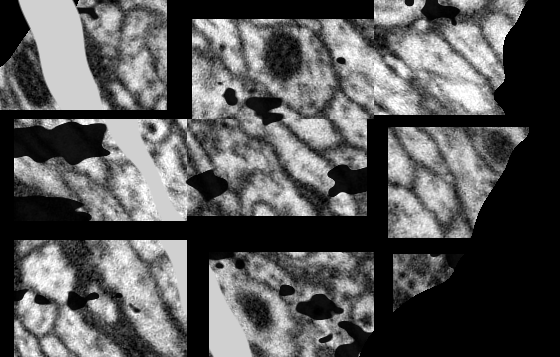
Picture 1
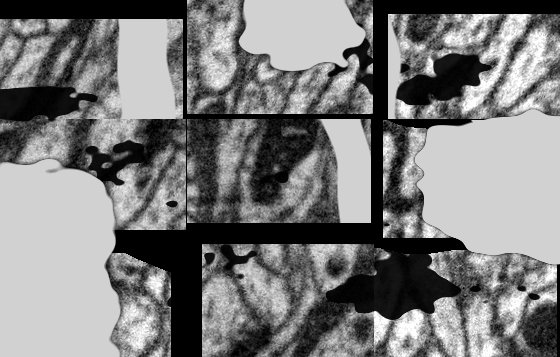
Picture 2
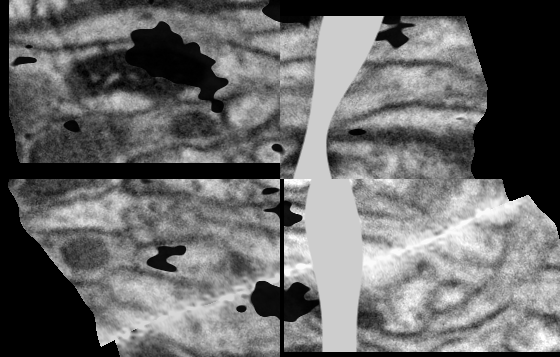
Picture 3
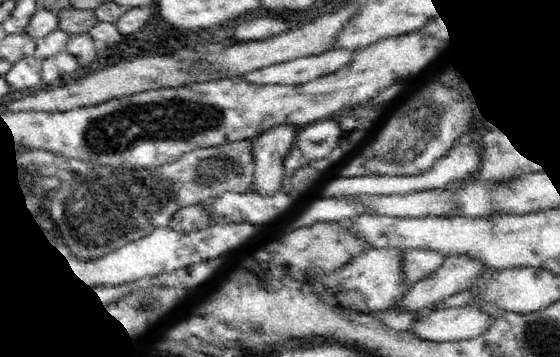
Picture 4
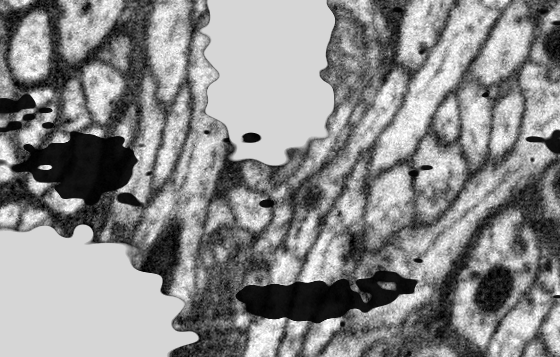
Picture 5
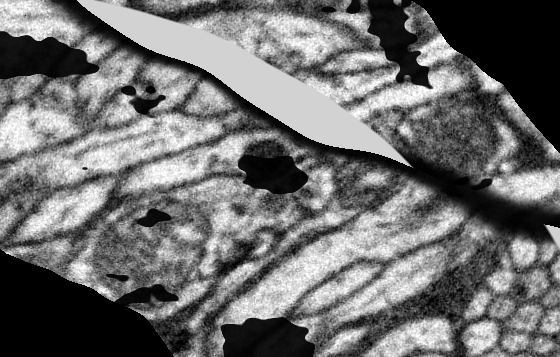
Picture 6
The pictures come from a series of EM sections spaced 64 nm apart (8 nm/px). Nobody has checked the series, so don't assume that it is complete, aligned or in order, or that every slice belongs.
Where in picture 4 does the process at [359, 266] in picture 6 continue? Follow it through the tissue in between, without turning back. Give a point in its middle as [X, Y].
[303, 71]

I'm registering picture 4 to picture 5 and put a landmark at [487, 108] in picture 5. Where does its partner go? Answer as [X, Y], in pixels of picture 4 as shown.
[445, 299]

